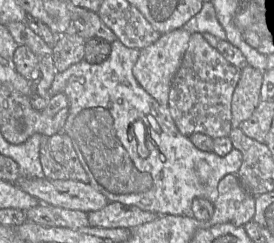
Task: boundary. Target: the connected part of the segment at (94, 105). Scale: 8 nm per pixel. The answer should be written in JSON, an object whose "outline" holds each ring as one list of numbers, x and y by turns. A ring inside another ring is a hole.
{"outline":[[119,39,111,43,111,52,109,57,100,64,91,64,86,60,71,65,63,72,58,72,50,87,50,97,64,93,69,100,69,113,65,125,63,127,66,133,73,142,78,158,85,169,90,184,101,194,103,194,109,202,118,202,127,206,135,206,144,211,149,211,163,215,182,215,192,216,192,202,195,198,204,198,214,203,218,197,218,184,219,181,227,174,237,174,242,164,242,154,239,150,233,148,227,155,219,156,214,151,206,152,199,150,191,142,190,137,181,134,171,116,168,106,159,104,144,88,138,83,134,74,133,67,140,55,141,49,133,49,126,47],[200,160,205,160,211,166,211,175,206,183,200,182,196,175,196,164]]}

